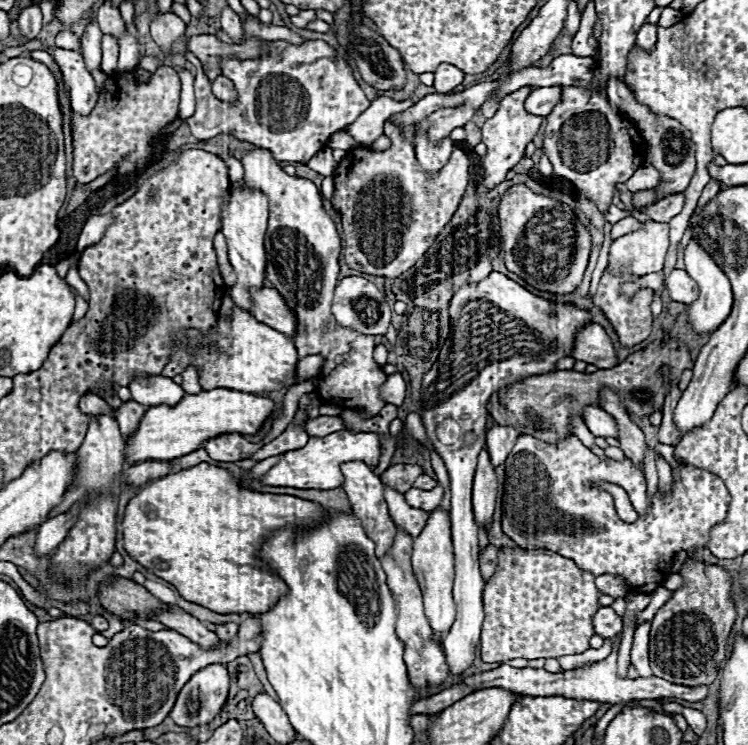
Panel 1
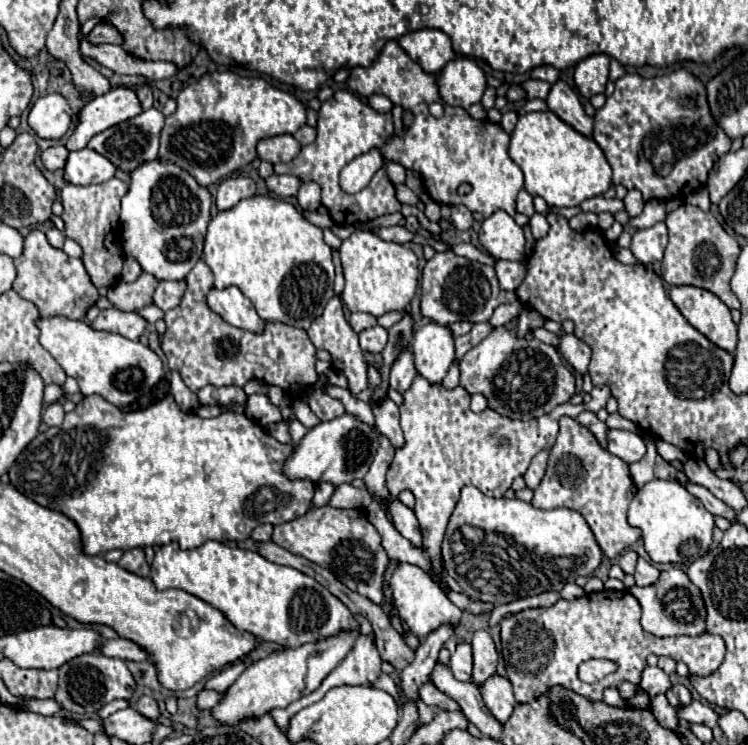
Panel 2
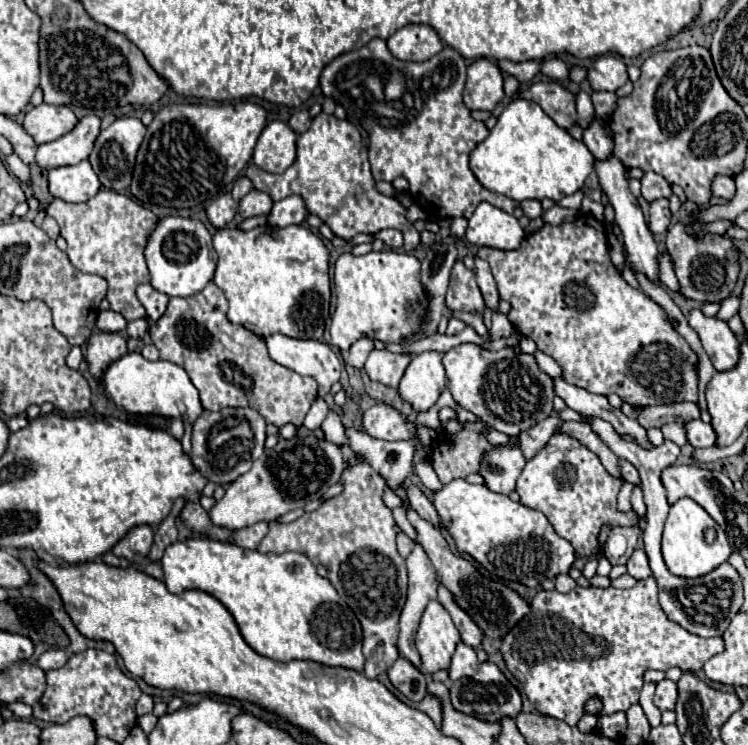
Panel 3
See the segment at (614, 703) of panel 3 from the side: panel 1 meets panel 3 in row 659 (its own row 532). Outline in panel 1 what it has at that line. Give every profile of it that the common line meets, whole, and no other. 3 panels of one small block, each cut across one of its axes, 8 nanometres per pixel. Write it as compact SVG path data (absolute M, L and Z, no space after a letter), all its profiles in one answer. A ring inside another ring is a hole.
M520 436L504 466L504 534L524 550L558 552L592 576L616 574L626 582L628 594L650 594L662 586L670 574L670 562L680 550L692 554L708 548L710 530L726 520L732 500L716 474L688 464L672 468L674 482L666 496L656 492L650 498L644 472L630 458L600 460L576 436L566 436L556 444ZM592 482L622 486L638 512L638 520L630 524L620 520L614 498Z

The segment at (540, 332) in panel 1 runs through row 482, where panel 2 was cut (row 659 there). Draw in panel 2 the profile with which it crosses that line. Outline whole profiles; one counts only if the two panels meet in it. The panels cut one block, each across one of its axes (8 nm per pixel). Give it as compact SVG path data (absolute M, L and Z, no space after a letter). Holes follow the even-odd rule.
M462 642L456 646L456 652L450 658L450 668L456 680L472 680L472 648L470 644Z

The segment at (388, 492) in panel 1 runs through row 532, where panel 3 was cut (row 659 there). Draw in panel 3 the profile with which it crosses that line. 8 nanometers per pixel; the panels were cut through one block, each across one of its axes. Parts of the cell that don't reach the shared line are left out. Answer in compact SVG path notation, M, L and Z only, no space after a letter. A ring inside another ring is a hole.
M416 544L410 556L406 558L406 566L408 566L410 580L408 580L408 600L400 616L398 650L400 656L410 660L414 666L420 666L420 656L414 646L414 636L426 604L430 602L430 598L436 600L438 582L436 582L436 572L432 568L432 562L420 544Z

